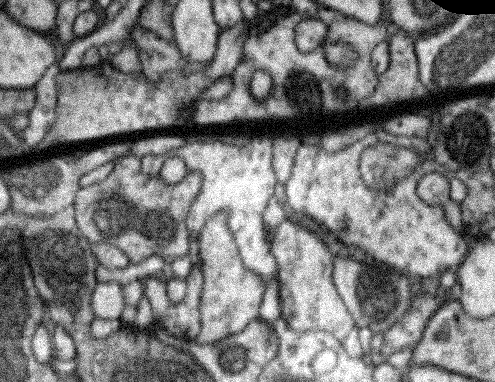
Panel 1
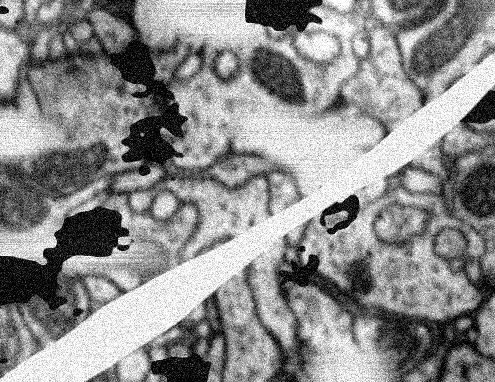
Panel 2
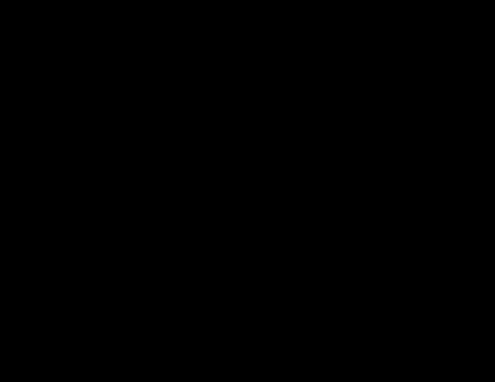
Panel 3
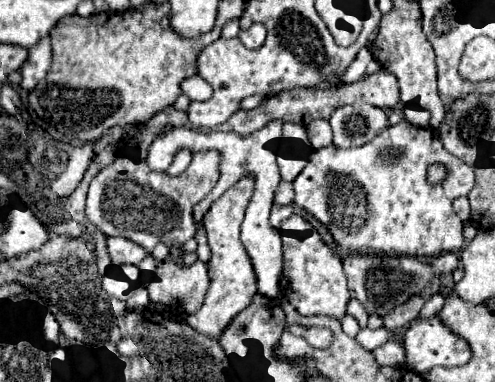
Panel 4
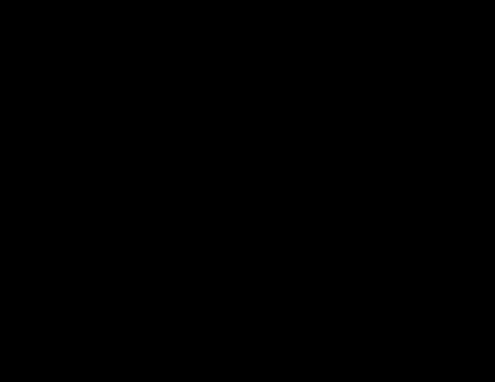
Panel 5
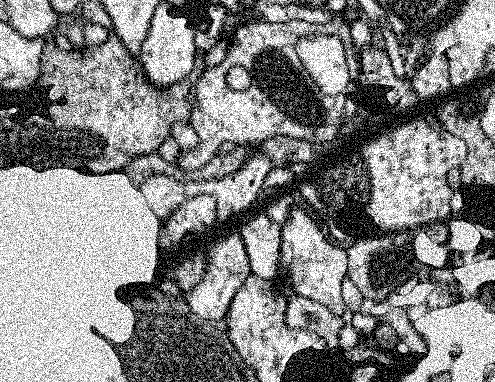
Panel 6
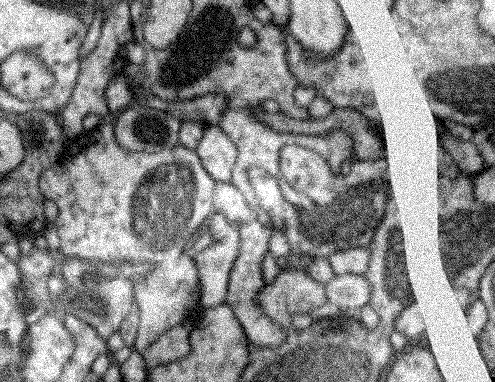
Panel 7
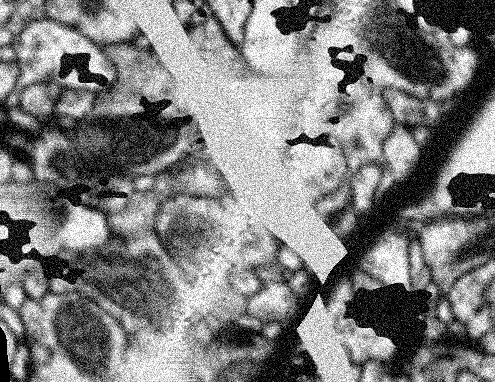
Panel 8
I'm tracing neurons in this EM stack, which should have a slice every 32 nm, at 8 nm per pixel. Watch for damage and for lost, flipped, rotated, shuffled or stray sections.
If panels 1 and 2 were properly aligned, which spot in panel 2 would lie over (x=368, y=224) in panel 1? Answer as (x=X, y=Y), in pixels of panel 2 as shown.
(x=384, y=279)

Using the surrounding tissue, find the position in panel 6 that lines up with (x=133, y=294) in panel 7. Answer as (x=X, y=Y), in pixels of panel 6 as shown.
(x=347, y=264)

